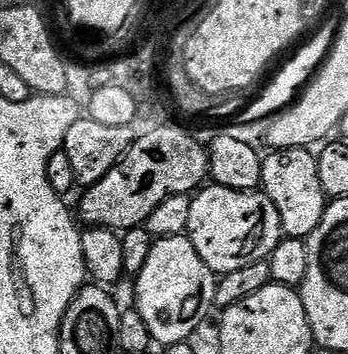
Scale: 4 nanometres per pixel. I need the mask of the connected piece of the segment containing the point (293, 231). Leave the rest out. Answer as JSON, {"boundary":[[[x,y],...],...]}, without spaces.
{"boundary":[[[299,146],[289,150],[272,150],[264,158],[262,192],[278,208],[280,232],[286,238],[307,238],[322,224],[324,209],[329,204],[329,197],[322,188],[322,180],[318,180],[317,155],[311,149]]]}

